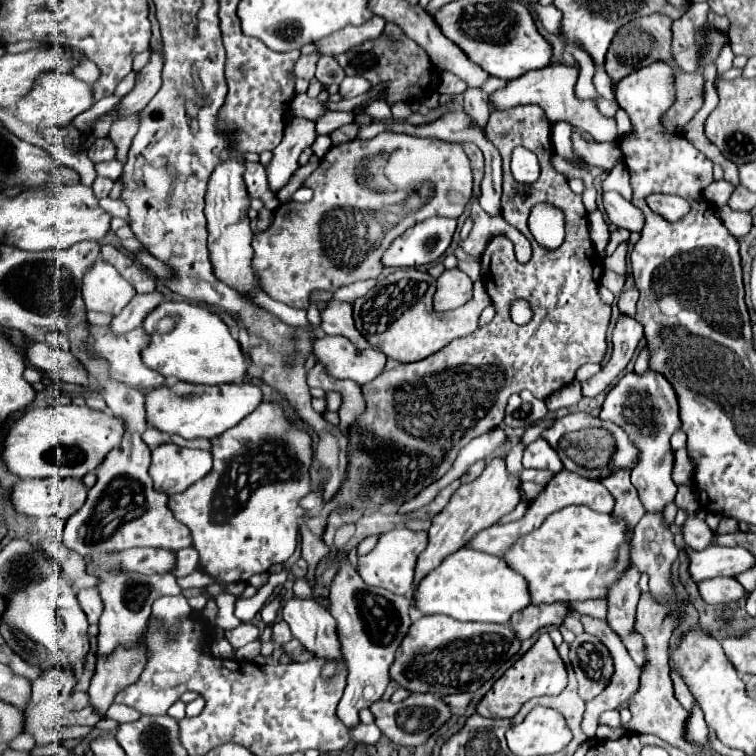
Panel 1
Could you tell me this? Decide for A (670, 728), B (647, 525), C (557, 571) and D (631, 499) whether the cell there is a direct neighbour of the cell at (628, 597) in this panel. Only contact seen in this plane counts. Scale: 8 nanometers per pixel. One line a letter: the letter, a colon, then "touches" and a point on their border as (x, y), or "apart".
A: touches (637, 632)
B: touches (637, 567)
C: touches (617, 580)
D: apart

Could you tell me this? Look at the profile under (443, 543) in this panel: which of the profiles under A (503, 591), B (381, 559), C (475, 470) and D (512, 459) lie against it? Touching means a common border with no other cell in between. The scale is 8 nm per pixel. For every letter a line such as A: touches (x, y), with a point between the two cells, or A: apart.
A: touches (439, 564)
B: touches (417, 559)
C: touches (478, 475)
D: touches (508, 469)

